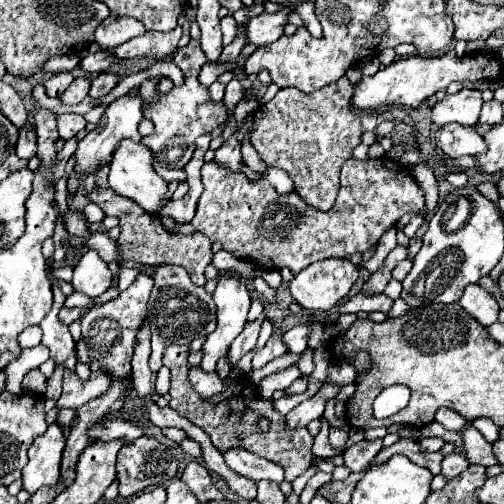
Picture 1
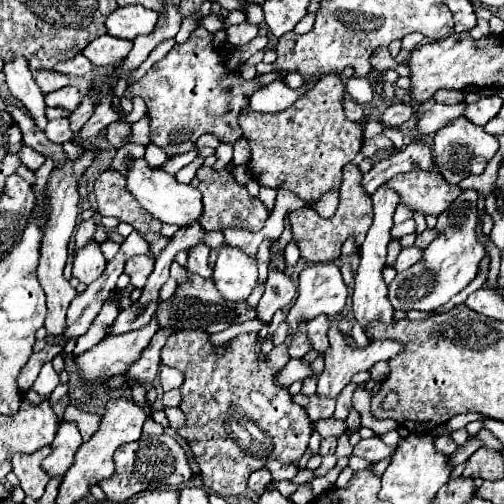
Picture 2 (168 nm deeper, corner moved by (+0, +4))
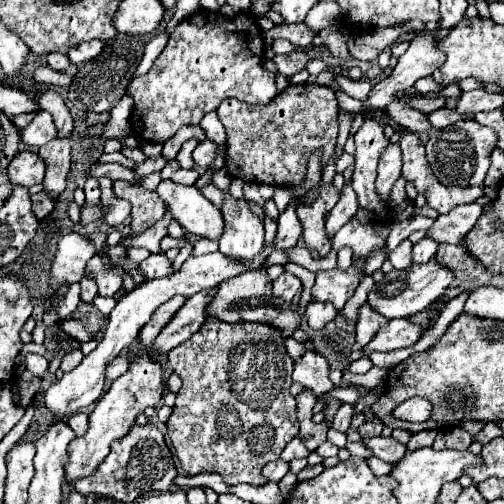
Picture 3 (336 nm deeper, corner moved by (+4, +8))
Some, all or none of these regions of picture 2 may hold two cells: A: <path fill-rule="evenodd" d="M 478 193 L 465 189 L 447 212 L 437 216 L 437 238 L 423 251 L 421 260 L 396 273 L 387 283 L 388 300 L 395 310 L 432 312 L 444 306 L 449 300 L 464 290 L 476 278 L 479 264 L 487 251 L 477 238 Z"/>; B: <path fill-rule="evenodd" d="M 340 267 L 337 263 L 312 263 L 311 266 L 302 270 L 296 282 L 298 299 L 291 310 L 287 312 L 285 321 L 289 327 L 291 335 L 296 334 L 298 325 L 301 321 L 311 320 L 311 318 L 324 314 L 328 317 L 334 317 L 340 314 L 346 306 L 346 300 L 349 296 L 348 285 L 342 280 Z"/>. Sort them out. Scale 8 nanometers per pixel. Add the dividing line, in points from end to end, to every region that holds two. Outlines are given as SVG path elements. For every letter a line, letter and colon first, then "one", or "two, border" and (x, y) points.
A: one
B: one

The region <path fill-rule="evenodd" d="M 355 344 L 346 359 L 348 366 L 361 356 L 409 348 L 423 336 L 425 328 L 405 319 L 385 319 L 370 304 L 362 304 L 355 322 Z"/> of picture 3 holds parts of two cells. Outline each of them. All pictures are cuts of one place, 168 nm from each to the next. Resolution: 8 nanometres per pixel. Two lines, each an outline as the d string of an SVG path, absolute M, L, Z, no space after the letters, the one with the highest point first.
M362 304L358 310L358 318L355 322L355 344L353 344L351 353L346 359L348 366L354 360L358 360L362 356L362 348L366 346L370 339L380 328L384 327L387 324L389 319L385 319L384 315L381 315L380 312L374 310L370 304Z
M405 319L389 320L380 328L370 342L363 346L362 356L368 358L372 353L393 352L393 350L409 348L423 336L425 328Z

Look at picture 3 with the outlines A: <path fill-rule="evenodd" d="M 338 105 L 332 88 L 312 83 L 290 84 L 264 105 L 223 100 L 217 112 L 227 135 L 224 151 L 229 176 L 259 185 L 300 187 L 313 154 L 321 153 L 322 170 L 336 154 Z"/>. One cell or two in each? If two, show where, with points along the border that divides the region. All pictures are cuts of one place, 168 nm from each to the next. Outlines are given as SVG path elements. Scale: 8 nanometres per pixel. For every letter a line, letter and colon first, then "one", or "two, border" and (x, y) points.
A: one

